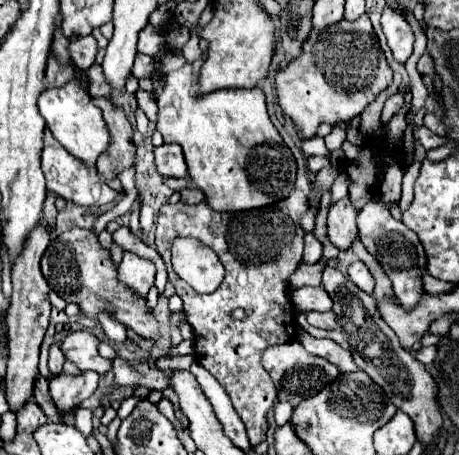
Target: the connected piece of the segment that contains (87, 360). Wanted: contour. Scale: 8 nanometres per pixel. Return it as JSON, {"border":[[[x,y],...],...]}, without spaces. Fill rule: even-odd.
{"border":[[[76,330],[68,334],[62,342],[64,356],[72,360],[80,370],[94,370],[98,374],[106,374],[112,368],[112,360],[102,358],[98,354],[98,336],[88,330]]]}

